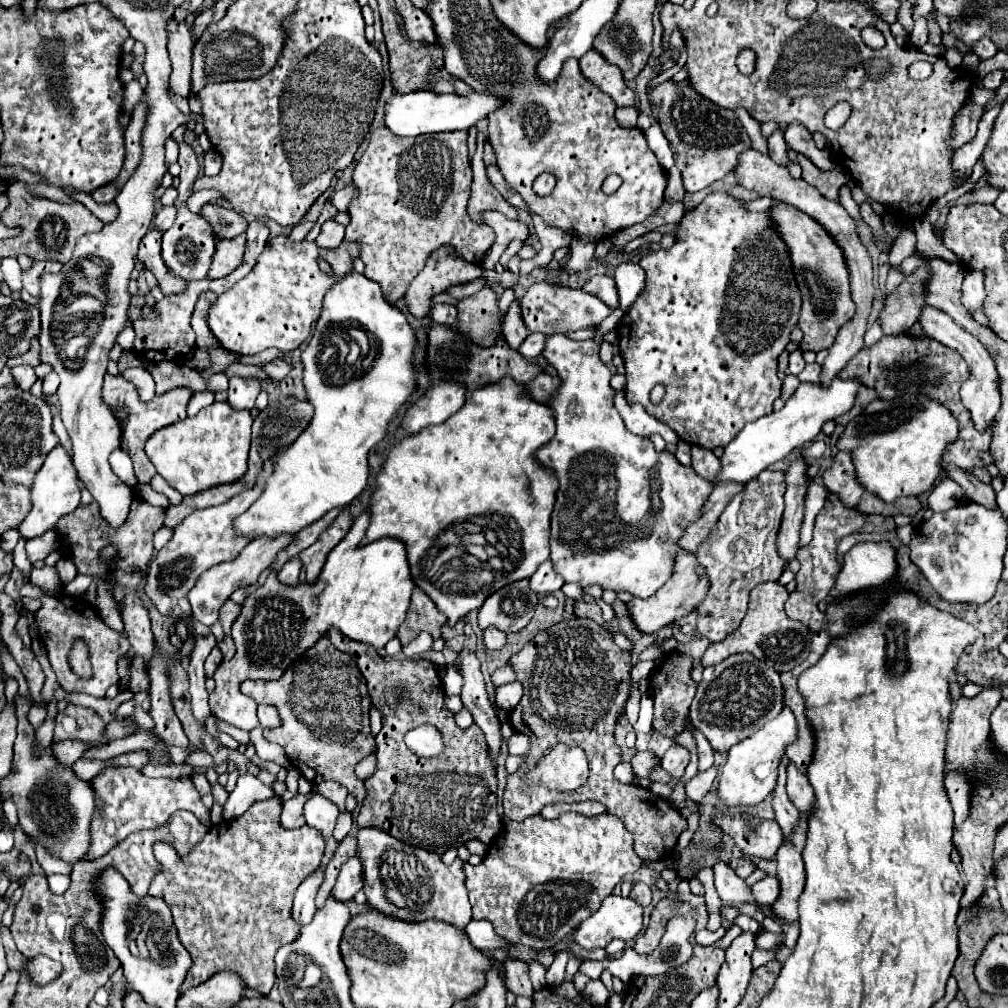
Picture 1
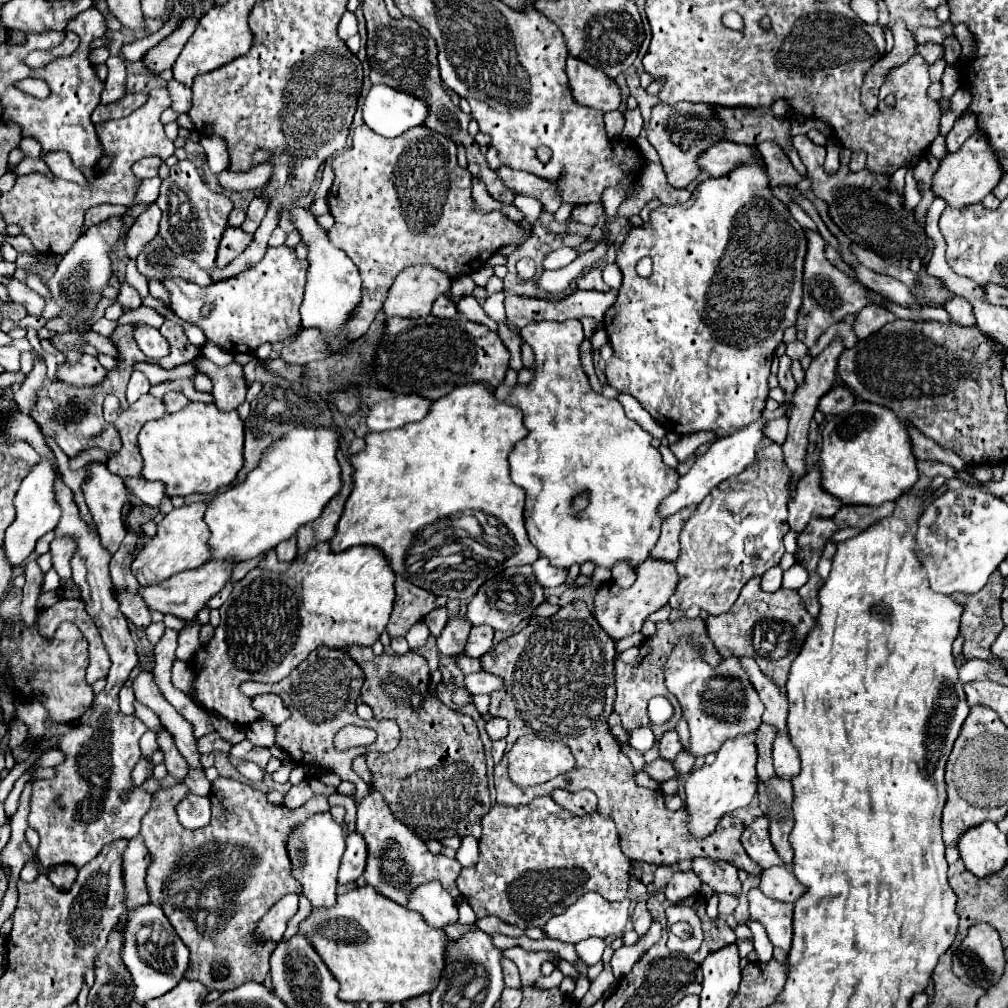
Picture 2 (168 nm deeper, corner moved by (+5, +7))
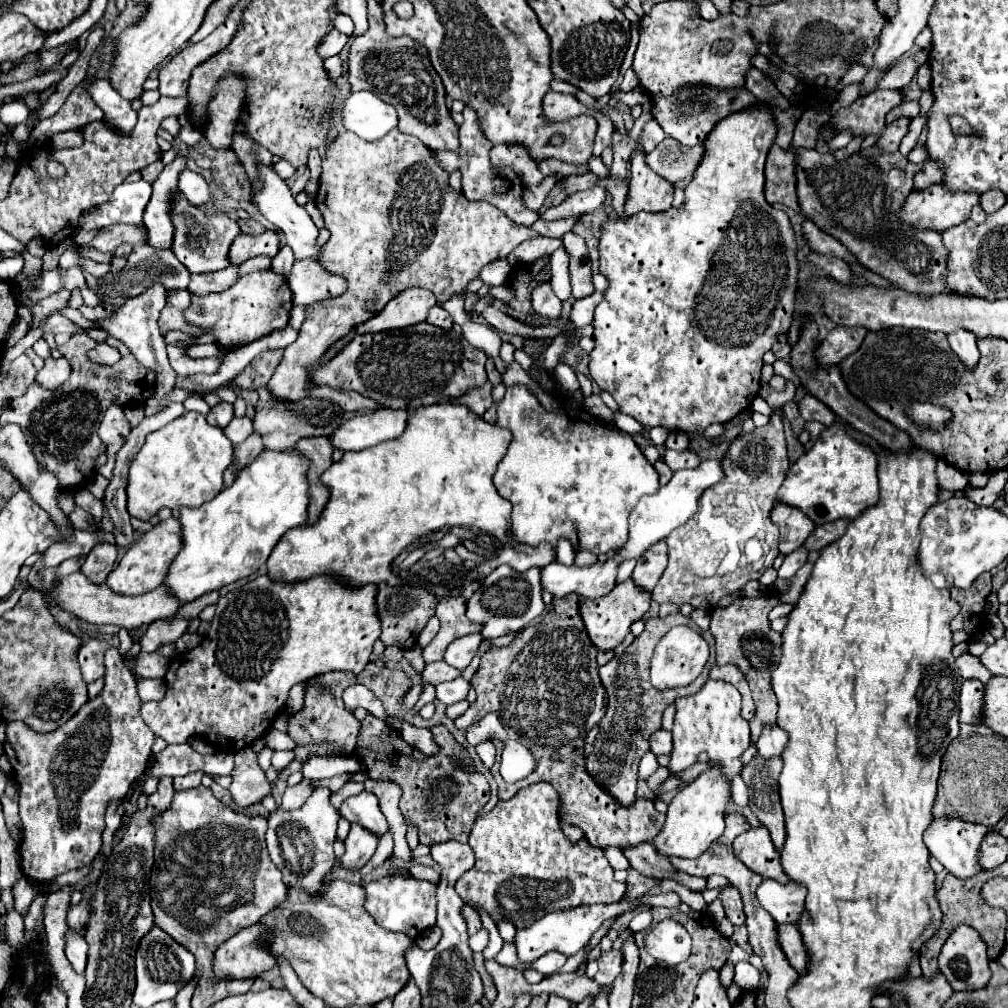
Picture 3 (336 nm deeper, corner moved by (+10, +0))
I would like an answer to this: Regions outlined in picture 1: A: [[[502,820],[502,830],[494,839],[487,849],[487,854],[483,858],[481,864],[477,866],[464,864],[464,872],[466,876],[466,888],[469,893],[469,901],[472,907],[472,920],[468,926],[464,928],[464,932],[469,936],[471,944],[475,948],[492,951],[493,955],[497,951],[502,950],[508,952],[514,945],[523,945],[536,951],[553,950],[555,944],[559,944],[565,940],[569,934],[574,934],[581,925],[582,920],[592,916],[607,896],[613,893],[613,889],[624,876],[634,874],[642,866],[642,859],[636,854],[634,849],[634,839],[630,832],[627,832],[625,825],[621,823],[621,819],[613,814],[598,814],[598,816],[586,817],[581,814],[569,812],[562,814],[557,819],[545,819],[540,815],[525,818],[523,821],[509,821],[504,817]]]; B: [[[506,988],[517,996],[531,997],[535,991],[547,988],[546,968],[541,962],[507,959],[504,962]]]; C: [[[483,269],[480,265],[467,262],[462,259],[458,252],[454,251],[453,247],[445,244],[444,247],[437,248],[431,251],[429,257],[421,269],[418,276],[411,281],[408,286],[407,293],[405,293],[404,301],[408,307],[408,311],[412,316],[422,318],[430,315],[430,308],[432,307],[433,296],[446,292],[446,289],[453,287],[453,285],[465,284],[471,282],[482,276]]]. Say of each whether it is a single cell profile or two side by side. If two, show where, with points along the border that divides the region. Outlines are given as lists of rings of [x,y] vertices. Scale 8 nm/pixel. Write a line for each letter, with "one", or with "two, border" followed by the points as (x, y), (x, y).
A: two, border (472, 919), (486, 919), (498, 935), (514, 944)
B: two, border (528, 962), (528, 977), (534, 991)
C: one

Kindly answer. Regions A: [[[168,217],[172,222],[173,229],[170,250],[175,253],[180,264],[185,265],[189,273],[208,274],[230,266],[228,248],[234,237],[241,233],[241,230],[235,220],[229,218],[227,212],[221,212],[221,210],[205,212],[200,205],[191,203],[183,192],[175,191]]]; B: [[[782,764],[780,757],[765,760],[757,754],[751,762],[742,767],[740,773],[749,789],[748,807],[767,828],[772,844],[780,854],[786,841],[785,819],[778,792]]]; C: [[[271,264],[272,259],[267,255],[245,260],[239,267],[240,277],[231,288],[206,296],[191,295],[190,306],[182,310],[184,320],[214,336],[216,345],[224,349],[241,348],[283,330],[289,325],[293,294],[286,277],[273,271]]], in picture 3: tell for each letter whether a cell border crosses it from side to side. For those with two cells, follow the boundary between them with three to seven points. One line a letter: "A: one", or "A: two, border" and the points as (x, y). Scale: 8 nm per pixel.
A: one
B: one
C: two, border (270, 267), (256, 269), (240, 276)

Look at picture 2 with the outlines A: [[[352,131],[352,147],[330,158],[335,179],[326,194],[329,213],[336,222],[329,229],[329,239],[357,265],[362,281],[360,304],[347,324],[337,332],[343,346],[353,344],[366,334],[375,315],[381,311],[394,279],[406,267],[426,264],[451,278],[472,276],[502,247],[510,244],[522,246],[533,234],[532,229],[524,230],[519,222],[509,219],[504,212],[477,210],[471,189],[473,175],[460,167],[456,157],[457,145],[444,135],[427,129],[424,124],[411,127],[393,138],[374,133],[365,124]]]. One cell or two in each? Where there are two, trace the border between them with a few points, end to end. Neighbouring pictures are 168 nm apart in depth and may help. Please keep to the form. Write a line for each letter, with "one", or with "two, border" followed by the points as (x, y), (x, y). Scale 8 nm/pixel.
A: one

